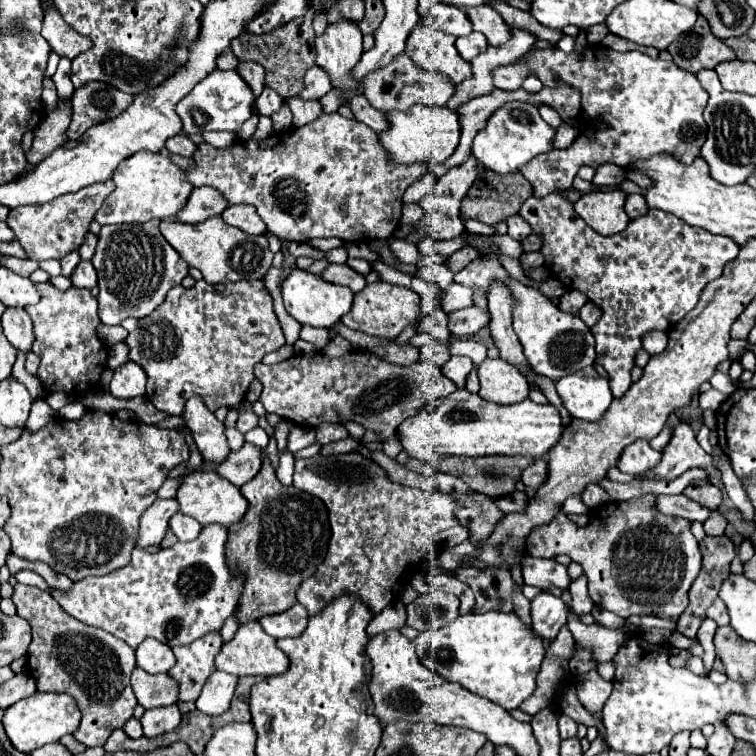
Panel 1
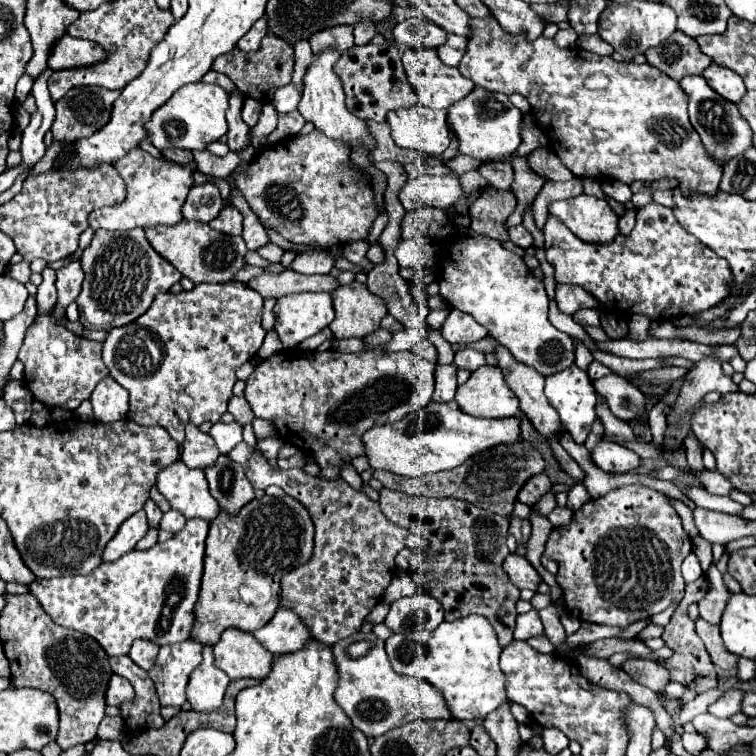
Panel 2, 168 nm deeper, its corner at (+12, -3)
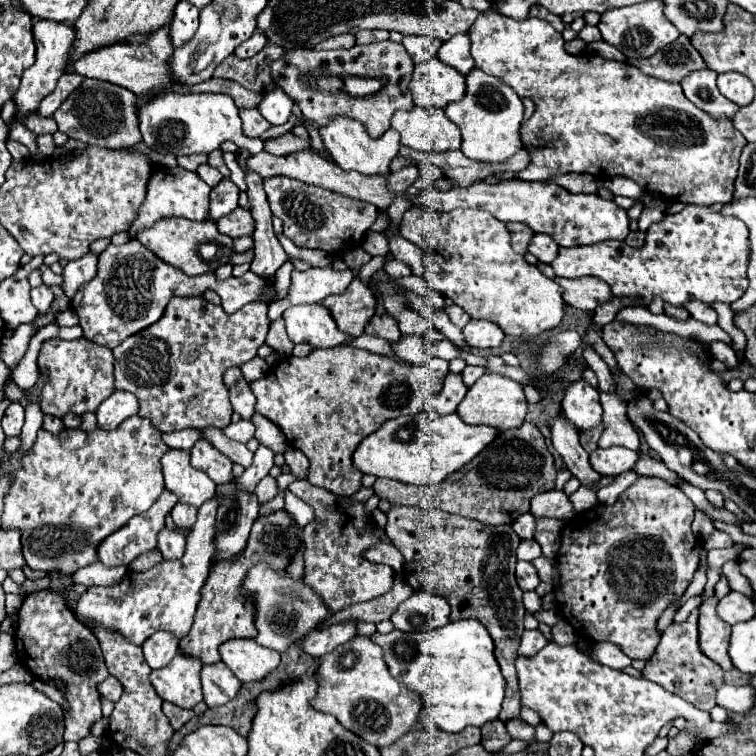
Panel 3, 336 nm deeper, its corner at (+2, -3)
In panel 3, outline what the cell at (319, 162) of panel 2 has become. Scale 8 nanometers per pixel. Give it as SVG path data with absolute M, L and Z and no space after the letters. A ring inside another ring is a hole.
M270 176L264 180L264 190L272 208L272 214L282 220L284 236L302 248L318 248L330 256L338 256L350 250L352 244L362 242L378 216L378 208L370 202L342 196L320 186L300 182L290 176Z

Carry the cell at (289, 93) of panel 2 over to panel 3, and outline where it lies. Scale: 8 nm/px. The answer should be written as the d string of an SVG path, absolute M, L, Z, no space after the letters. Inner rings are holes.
M278 88L274 92L268 92L262 98L262 102L258 104L258 110L272 126L280 126L288 120L292 112L292 98L284 90Z

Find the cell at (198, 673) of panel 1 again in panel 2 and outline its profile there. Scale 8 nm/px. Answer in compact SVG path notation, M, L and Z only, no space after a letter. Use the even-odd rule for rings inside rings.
M184 640L180 644L160 646L154 668L148 672L156 684L162 706L182 706L186 702L186 684L194 668L202 662L202 644Z

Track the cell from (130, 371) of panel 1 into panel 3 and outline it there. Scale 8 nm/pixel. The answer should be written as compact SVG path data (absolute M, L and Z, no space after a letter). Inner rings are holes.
M116 390L112 396L102 400L102 404L96 410L98 416L98 426L106 430L118 428L126 418L134 416L138 412L140 404L138 398L132 392L126 390Z

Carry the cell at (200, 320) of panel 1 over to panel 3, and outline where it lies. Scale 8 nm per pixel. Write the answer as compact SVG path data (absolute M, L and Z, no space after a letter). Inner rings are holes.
M174 296L164 316L152 326L128 336L114 352L114 378L118 390L128 390L140 400L138 416L150 418L160 432L184 430L190 426L214 426L224 428L232 418L232 404L228 400L228 388L224 384L224 372L232 366L242 366L258 354L258 348L266 342L270 328L268 304L246 304L234 314L226 314L220 304L212 304L202 296Z

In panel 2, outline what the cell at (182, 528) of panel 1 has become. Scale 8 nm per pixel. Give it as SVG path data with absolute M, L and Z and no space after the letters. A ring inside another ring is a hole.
M168 510L168 512L162 516L160 528L162 528L162 530L168 530L168 532L172 532L172 534L176 534L184 524L186 524L184 514L180 514L180 512L176 512L176 510Z

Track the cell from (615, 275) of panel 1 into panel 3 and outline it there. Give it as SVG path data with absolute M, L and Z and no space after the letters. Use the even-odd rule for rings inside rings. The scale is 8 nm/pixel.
M686 206L682 212L678 214L664 214L664 218L660 222L654 222L648 230L646 230L646 242L641 248L633 248L627 246L624 241L618 240L606 240L602 244L594 244L594 246L574 246L574 248L558 248L558 256L556 260L552 262L552 268L556 272L556 276L562 276L562 278L580 278L580 276L596 276L600 280L604 280L612 294L618 296L618 298L630 298L634 300L636 306L640 308L646 308L650 306L650 302L654 300L654 296L660 296L666 304L672 304L672 306L686 306L688 302L692 300L698 300L698 302L704 302L708 306L712 306L714 302L724 302L724 304L732 304L734 300L738 300L742 296L742 292L748 288L748 280L746 280L746 260L748 260L748 254L750 254L750 244L748 242L748 229L744 226L744 222L740 222L738 218L728 218L728 216L722 216L720 212L712 212L708 208L702 208L702 206Z

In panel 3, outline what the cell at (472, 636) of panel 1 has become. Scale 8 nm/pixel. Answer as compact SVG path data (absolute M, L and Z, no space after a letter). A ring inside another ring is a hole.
M458 620L428 632L376 632L372 640L382 646L392 676L424 696L426 714L438 728L460 732L464 726L484 726L498 718L506 684L494 656L494 642L478 620Z

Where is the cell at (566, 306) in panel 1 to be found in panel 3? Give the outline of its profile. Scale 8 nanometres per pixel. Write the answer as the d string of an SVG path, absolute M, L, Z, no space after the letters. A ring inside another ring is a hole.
M584 276L584 278L576 278L576 280L556 278L556 282L564 290L562 292L564 302L578 310L584 310L584 312L592 312L600 304L610 302L610 298L612 298L610 286L606 286L606 282L592 278L592 276Z

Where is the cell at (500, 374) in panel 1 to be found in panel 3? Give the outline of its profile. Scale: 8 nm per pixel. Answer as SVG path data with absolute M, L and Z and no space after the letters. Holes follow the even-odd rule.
M486 372L482 378L474 382L474 386L468 388L468 394L458 406L458 414L462 416L464 422L470 422L470 424L486 424L500 430L520 428L526 418L526 396L518 382L500 374Z

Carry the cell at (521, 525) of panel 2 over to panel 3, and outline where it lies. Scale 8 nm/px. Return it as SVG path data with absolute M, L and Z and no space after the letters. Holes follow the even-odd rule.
M532 538L532 540L522 540L520 542L520 546L518 546L518 550L516 550L516 556L518 556L518 560L534 560L534 558L538 558L542 552L540 552L540 544Z

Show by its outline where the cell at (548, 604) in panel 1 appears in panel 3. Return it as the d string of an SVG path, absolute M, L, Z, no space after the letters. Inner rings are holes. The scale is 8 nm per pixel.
M536 628L536 630L524 630L522 634L522 644L518 648L520 656L534 656L538 650L542 650L548 644L546 636Z

